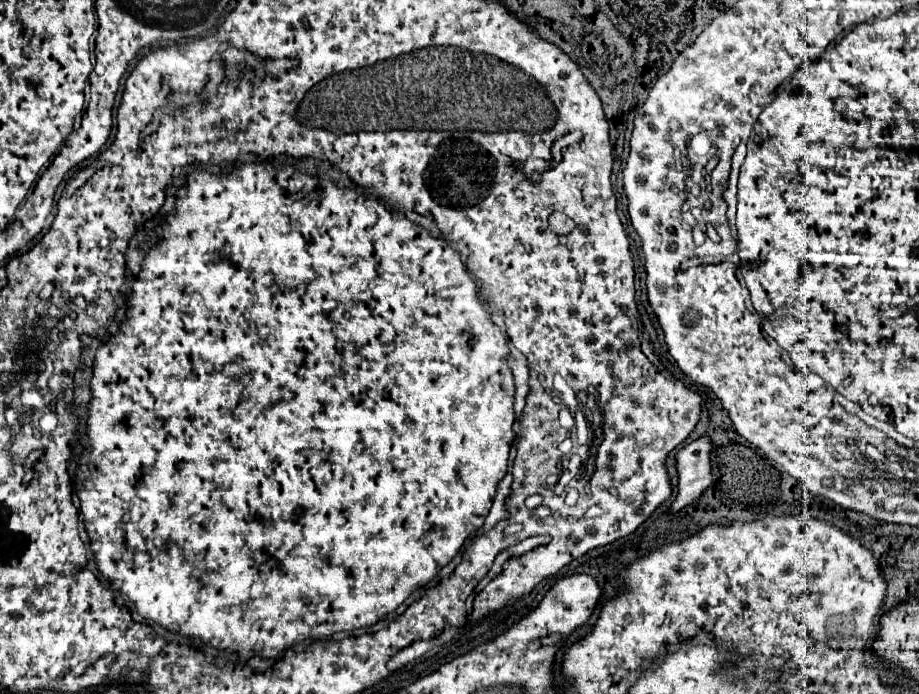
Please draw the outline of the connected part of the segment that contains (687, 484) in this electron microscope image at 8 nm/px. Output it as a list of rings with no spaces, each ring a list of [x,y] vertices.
[[[702,436],[680,450],[676,458],[680,482],[678,482],[678,498],[672,504],[674,512],[698,500],[702,492],[712,484],[710,452],[712,452],[712,440],[708,436]]]

